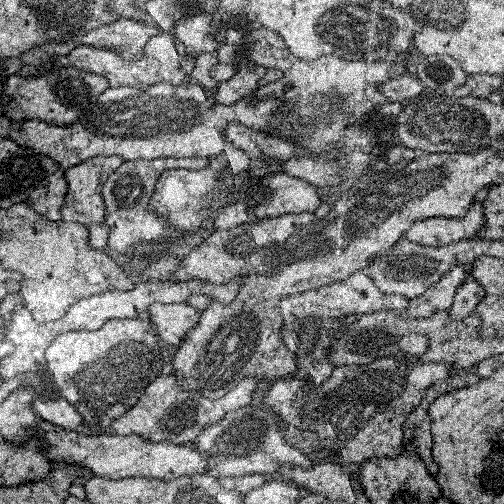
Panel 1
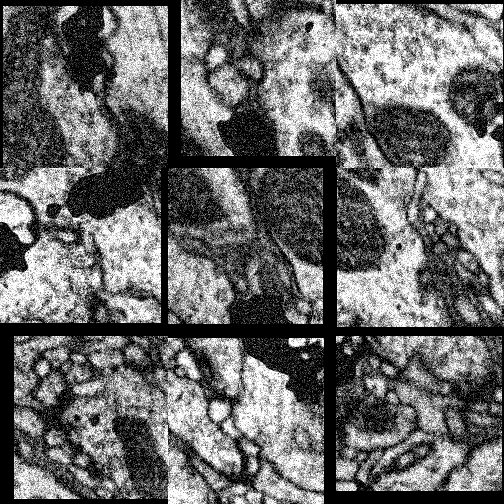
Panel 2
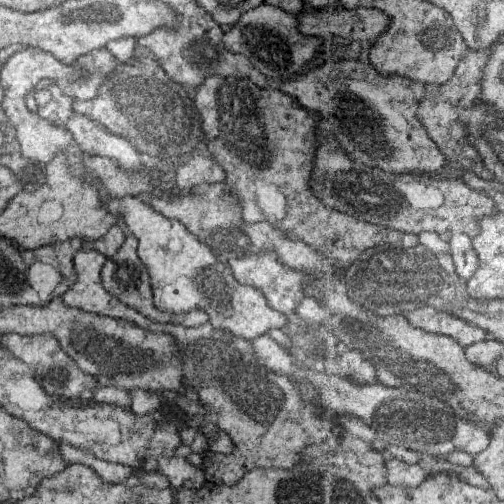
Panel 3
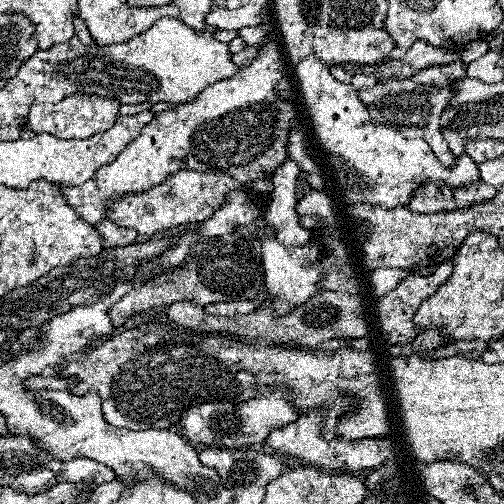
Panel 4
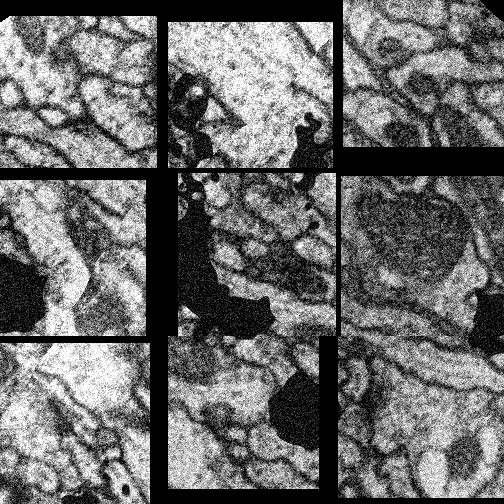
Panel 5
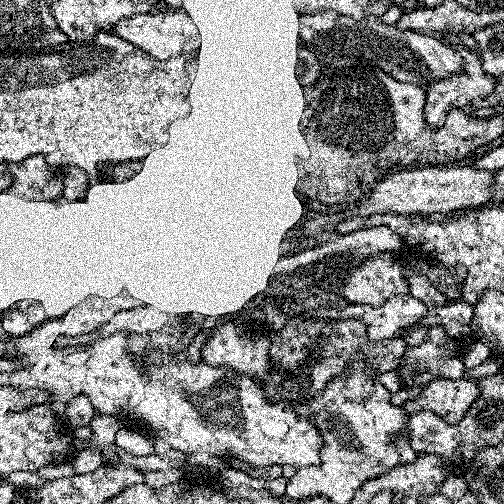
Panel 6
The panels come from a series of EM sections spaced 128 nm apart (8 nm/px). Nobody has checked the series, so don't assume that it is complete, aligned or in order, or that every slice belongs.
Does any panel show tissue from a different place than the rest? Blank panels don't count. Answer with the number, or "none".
2

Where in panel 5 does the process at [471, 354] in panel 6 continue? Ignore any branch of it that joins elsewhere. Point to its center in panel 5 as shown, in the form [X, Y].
[347, 491]

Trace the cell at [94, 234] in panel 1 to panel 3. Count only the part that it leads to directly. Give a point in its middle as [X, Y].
[111, 242]

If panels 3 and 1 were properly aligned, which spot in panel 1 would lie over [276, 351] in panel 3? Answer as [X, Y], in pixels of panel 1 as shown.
[297, 170]

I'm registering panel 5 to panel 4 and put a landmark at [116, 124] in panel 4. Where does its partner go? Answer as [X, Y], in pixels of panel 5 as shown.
[260, 442]

